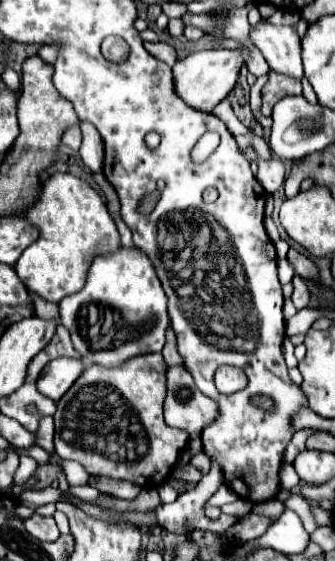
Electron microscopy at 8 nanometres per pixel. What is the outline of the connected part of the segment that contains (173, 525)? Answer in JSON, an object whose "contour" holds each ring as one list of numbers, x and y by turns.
{"contour":[[211,461,210,473,200,479,200,483,196,485,194,490,180,495,170,505,156,507,156,517,158,517,160,525,166,527,170,533,174,533,174,531,182,529,182,525,194,515,194,527,210,529,210,531,216,531,216,533,224,533,228,527,238,523,242,517,220,515,220,519,210,521,210,519,206,519,206,515,202,511,202,505,208,501,208,497,214,494,223,482,224,478,218,463]]}

